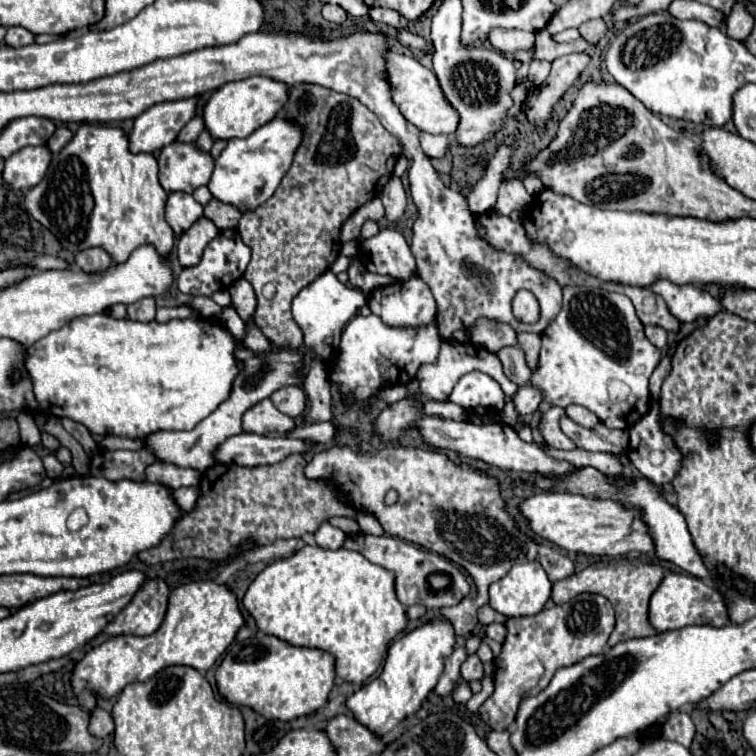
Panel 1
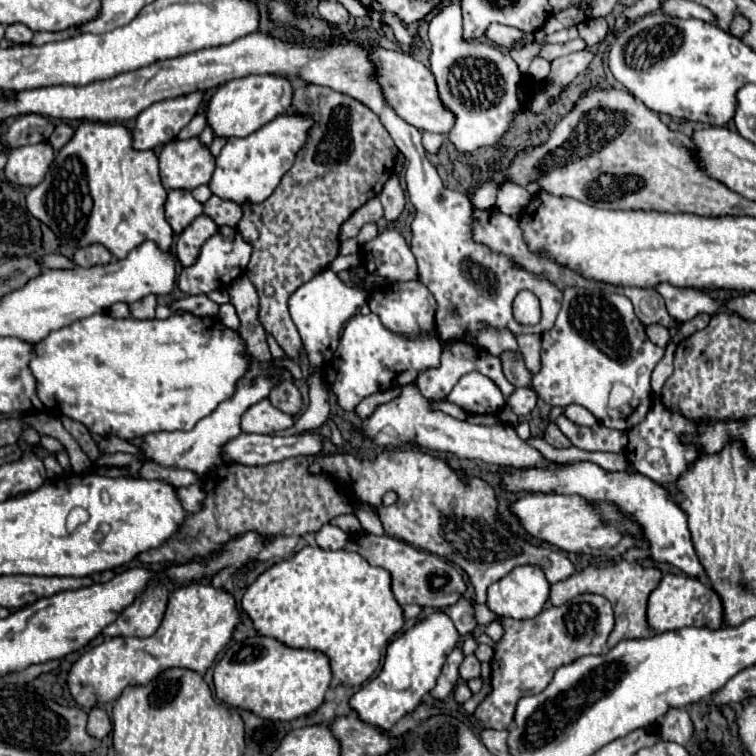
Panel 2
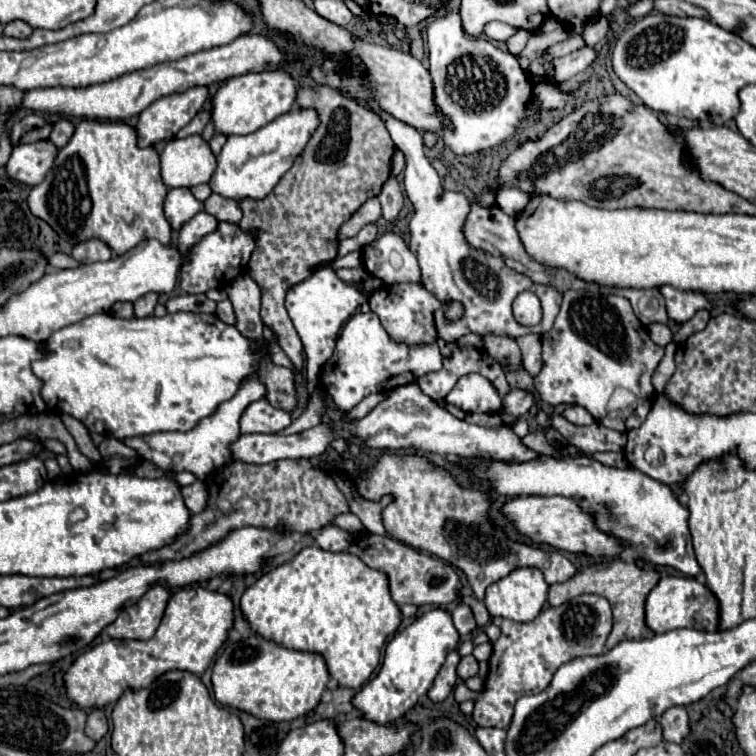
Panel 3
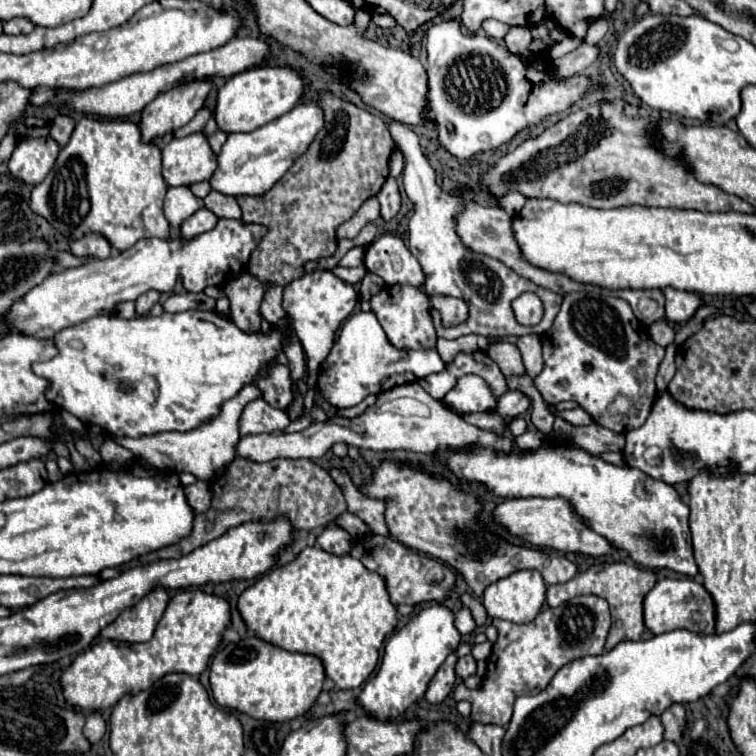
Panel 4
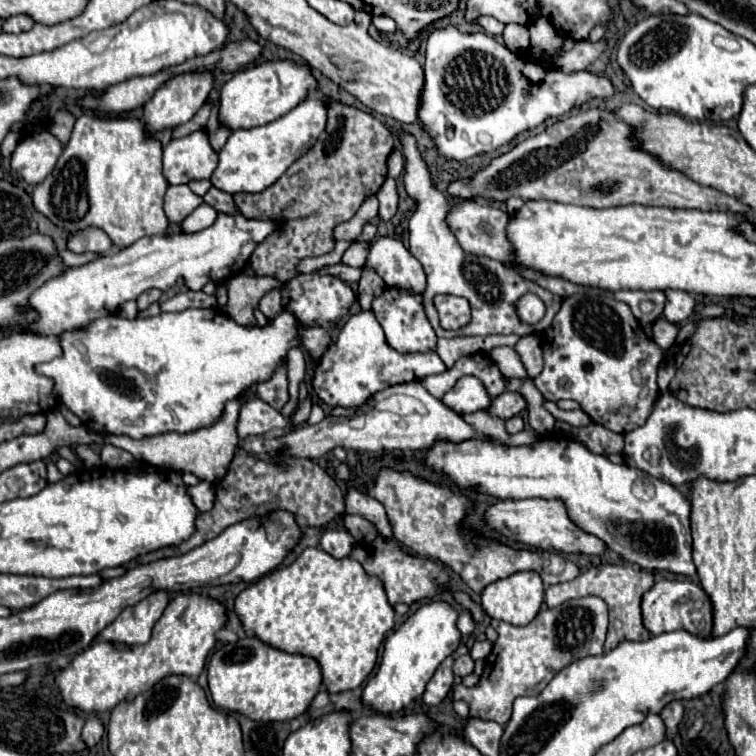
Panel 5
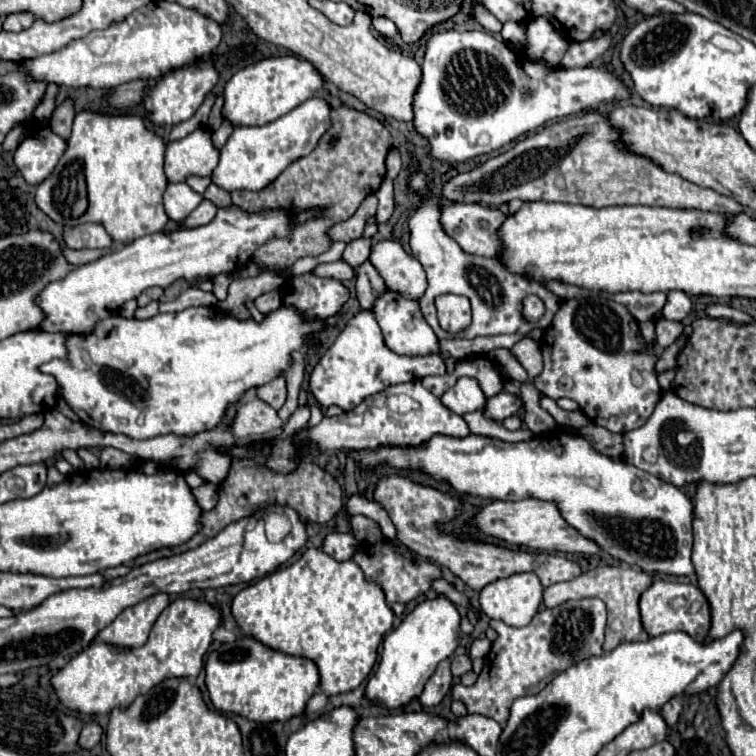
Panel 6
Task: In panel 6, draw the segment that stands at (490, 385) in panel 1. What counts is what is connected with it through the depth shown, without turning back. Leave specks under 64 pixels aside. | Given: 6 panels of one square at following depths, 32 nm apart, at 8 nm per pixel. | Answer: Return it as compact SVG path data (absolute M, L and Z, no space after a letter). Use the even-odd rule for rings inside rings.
M460 378L442 398L440 402L458 416L466 412L482 410L486 404L486 396L482 394L478 382L474 378Z

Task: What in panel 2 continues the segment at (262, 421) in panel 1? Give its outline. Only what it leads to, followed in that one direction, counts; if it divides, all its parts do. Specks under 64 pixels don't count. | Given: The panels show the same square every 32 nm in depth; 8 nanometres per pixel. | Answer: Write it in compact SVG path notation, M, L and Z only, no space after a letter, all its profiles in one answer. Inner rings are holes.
M268 398L252 404L242 416L242 432L256 432L256 434L276 434L286 430L294 424L294 418L286 412L280 412L270 404Z

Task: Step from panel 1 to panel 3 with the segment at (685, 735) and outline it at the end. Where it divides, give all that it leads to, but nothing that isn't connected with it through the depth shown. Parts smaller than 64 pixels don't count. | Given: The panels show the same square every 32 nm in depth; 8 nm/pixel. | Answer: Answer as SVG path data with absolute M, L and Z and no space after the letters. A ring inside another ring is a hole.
M682 706L668 708L668 712L662 714L660 724L664 728L664 740L668 740L668 742L680 744L686 738L686 734L690 732L688 714L686 714L686 710Z

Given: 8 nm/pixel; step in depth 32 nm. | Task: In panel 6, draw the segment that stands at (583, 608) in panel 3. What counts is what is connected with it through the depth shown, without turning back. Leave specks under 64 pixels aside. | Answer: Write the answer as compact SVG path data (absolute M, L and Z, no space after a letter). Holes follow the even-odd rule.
M598 598L568 600L554 610L538 612L524 628L512 628L500 620L490 620L490 626L498 632L498 638L492 642L488 658L484 658L484 668L476 684L464 686L456 682L452 698L460 700L468 714L484 714L504 726L516 698L540 692L564 668L602 654L606 606Z

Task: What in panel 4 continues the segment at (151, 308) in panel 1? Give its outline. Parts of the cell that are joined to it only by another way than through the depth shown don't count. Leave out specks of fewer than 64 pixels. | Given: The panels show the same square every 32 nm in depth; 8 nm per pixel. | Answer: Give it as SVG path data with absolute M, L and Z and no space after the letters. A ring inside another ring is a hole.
M156 290L146 292L144 296L140 296L140 298L136 300L136 312L138 312L138 316L146 314L146 312L158 302L158 298L160 298L160 292L156 292Z

